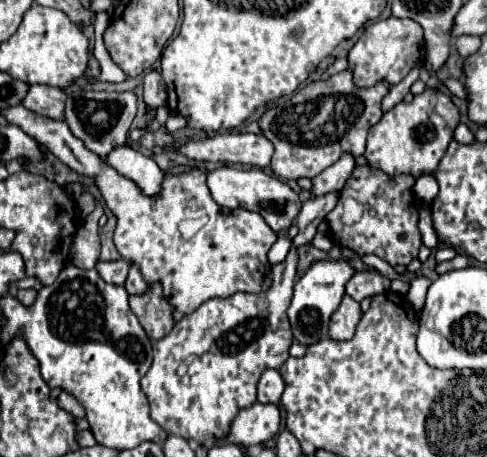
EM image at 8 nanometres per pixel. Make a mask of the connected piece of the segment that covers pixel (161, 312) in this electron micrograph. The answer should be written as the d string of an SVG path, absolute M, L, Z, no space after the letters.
M154 285L144 295L132 295L130 307L134 315L138 317L142 329L150 337L150 341L158 341L160 337L166 337L172 331L174 319L172 319L172 307L168 301L164 301L160 293L160 285Z

